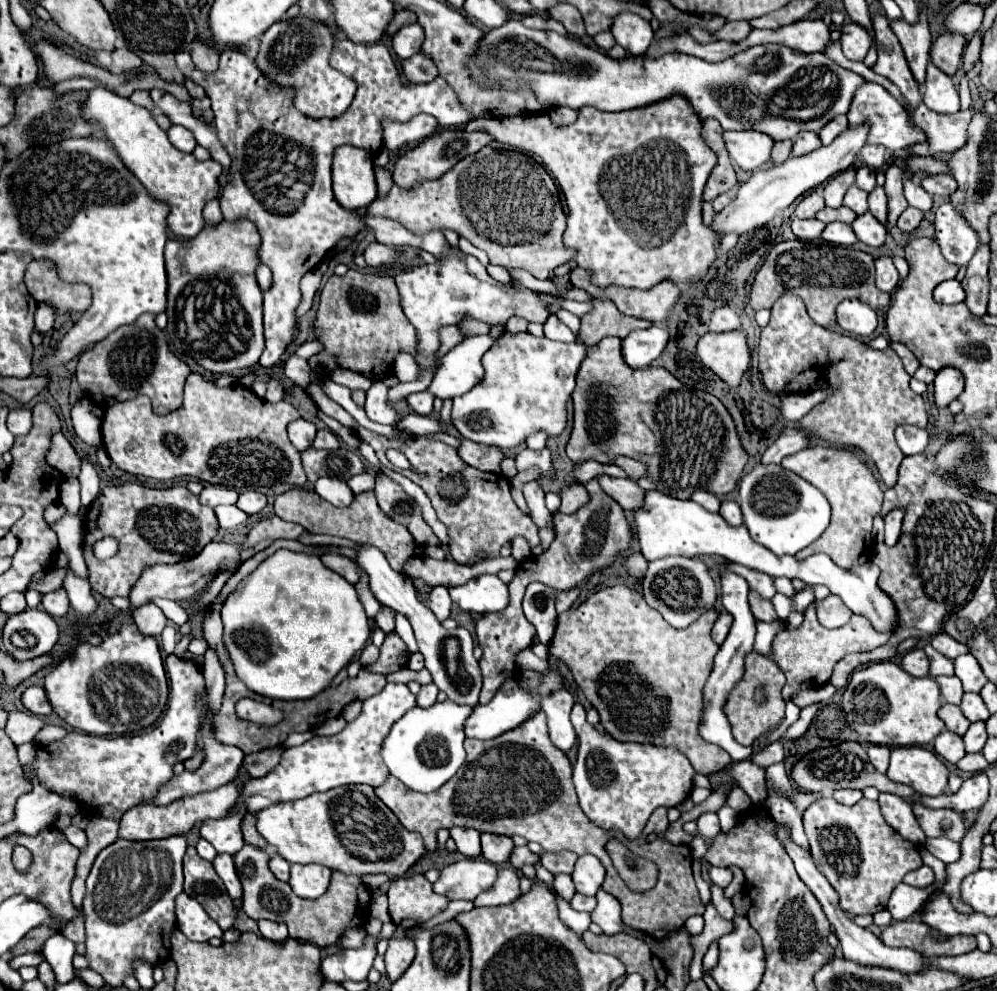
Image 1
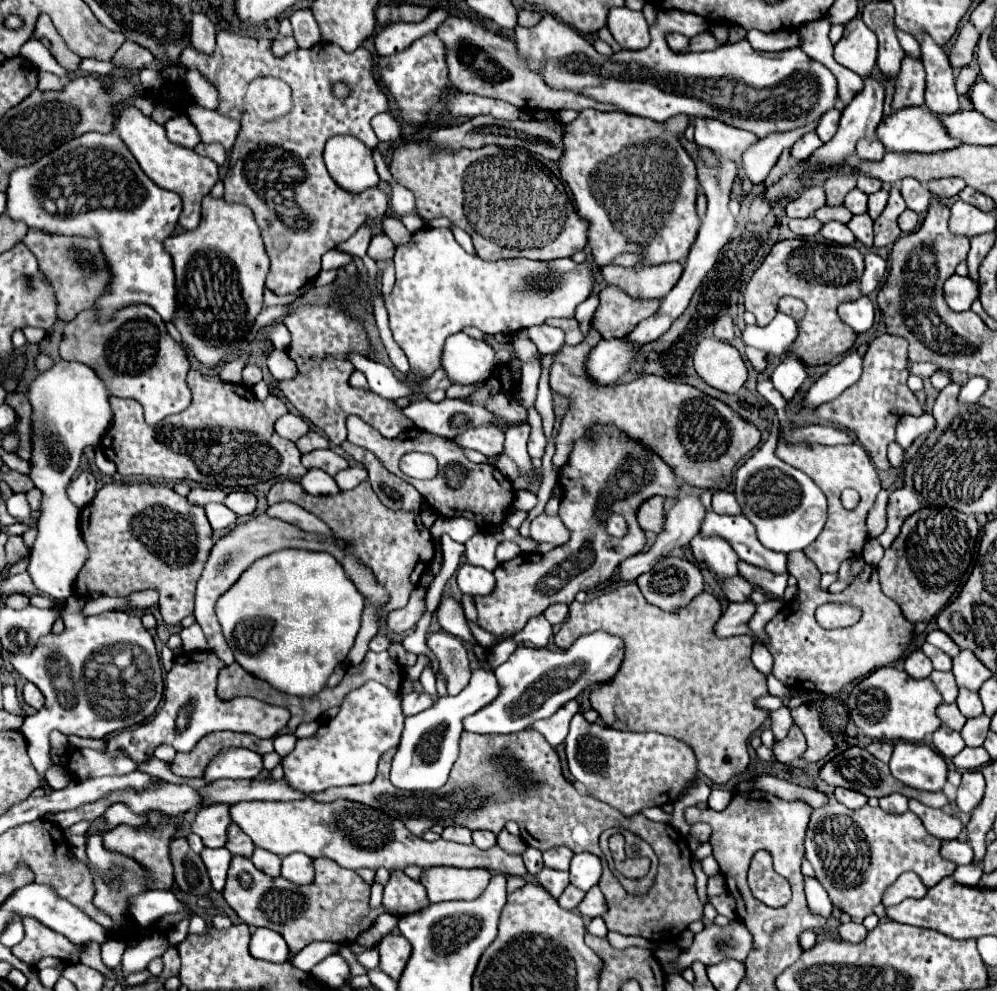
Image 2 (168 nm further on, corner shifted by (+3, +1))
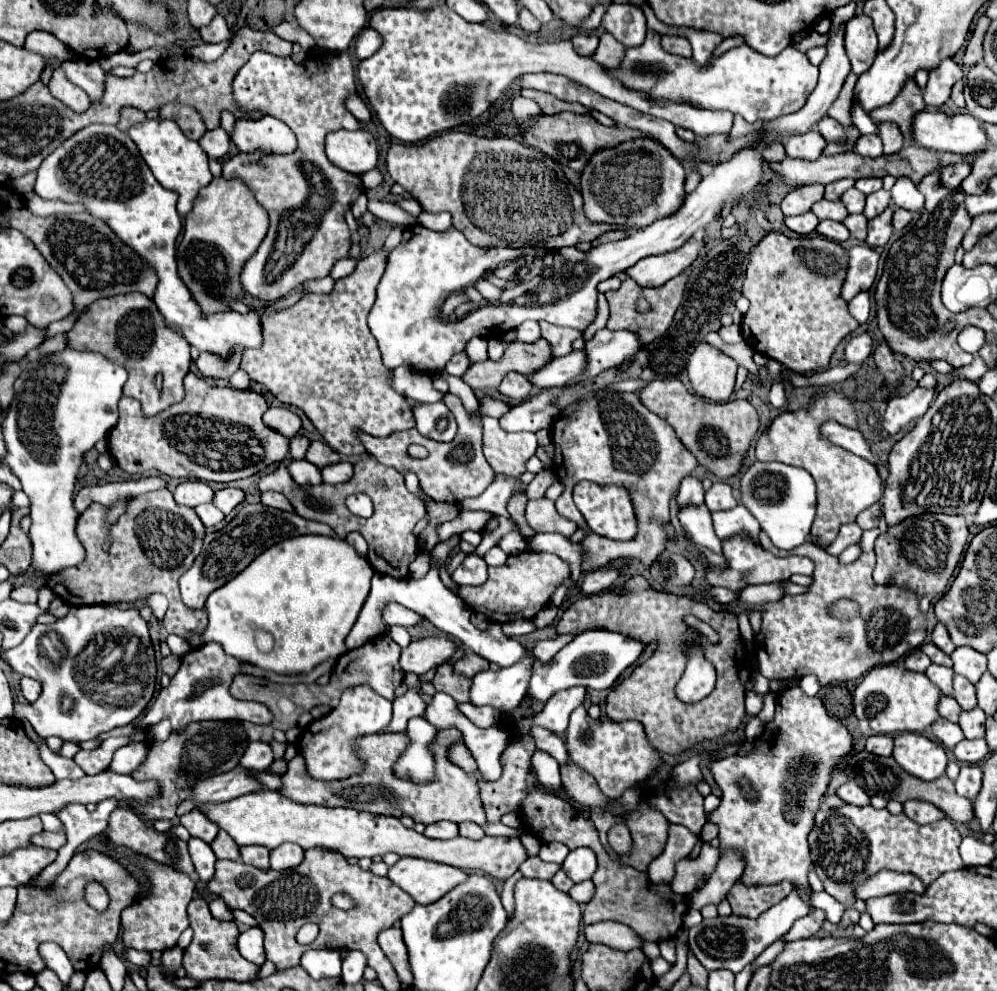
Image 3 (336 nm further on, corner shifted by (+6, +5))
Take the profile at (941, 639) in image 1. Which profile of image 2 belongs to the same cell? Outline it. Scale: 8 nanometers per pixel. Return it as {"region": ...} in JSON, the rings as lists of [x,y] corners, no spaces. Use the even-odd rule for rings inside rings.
{"region":[[[935,628],[935,630],[931,630],[931,632],[927,634],[927,642],[933,644],[933,646],[937,646],[937,648],[943,650],[945,654],[949,654],[951,658],[955,658],[955,656],[961,652],[959,646],[957,646],[943,630],[939,630],[939,628]]]}

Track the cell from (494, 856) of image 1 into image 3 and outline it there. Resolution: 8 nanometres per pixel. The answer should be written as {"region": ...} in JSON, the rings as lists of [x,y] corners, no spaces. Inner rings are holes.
{"region":[[[462,822],[460,824],[460,836],[466,836],[470,840],[480,840],[486,836],[486,832],[482,830],[482,826],[478,826],[474,822]]]}

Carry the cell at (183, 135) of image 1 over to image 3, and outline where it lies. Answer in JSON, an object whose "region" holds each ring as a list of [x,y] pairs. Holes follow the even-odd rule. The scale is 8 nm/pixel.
{"region":[[[166,104],[164,108],[160,108],[160,118],[176,122],[180,126],[180,130],[184,132],[184,136],[190,140],[200,140],[206,132],[206,126],[200,120],[198,112],[194,108],[184,106],[184,104],[182,106],[180,104]]]}

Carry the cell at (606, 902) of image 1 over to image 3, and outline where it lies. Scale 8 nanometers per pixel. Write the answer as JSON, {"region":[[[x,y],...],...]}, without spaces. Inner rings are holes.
{"region":[[[586,880],[586,882],[580,882],[580,884],[574,884],[572,886],[572,890],[568,892],[578,904],[588,904],[590,900],[592,900],[592,896],[594,896],[594,892],[596,892],[596,886],[594,886],[594,882],[592,880]]]}

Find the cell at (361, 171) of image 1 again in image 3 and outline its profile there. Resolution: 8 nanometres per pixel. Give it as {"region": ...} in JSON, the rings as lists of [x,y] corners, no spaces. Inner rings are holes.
{"region":[[[336,130],[326,136],[326,156],[334,166],[360,176],[376,168],[378,146],[368,130]]]}

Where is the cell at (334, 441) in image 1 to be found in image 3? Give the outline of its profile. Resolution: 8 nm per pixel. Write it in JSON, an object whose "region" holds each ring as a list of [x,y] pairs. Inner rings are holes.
{"region":[[[296,434],[290,440],[290,456],[292,456],[292,460],[302,460],[306,450],[308,450],[308,446],[310,446],[310,440],[304,434]]]}

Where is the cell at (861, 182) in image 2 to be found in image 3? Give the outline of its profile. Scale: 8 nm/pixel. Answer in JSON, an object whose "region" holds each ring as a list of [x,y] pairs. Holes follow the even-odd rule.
{"region":[[[860,178],[860,180],[856,180],[856,188],[862,194],[872,194],[872,192],[876,192],[876,190],[882,188],[882,180],[876,180],[876,178]]]}

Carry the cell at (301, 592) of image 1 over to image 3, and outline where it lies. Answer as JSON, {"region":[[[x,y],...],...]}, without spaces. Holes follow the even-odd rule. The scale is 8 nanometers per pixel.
{"region":[[[300,536],[292,540],[282,540],[266,552],[262,552],[236,580],[224,584],[208,596],[208,628],[204,630],[204,644],[218,642],[224,650],[244,662],[250,662],[262,670],[300,676],[310,674],[318,664],[326,660],[340,658],[346,648],[346,636],[350,634],[358,612],[370,592],[370,578],[374,576],[372,566],[366,558],[358,556],[356,550],[346,540],[332,540],[326,536]],[[256,630],[270,632],[274,636],[274,648],[270,652],[260,652],[256,646]]]}

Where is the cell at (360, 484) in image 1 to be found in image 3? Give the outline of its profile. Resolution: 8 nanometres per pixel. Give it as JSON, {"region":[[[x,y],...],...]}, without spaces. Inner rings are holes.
{"region":[[[338,462],[322,468],[322,478],[326,484],[342,484],[354,476],[354,466],[350,462]]]}

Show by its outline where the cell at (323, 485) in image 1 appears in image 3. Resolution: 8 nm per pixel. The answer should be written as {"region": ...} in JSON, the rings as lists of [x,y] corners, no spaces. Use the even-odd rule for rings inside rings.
{"region":[[[292,460],[288,464],[288,470],[290,470],[290,476],[294,478],[294,482],[300,486],[312,486],[312,484],[322,482],[320,468],[316,468],[308,460]]]}

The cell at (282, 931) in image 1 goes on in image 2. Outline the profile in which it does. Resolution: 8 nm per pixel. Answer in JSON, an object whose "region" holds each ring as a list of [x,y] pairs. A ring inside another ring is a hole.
{"region":[[[257,928],[251,934],[249,950],[253,958],[267,960],[267,962],[285,962],[289,954],[285,940],[277,932],[271,932],[269,928]]]}

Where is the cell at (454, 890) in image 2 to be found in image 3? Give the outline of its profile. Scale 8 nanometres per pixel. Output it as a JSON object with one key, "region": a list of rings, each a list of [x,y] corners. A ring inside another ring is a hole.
{"region":[[[400,858],[390,866],[388,878],[408,892],[418,904],[432,904],[452,888],[468,880],[468,874],[460,868],[420,858]]]}

